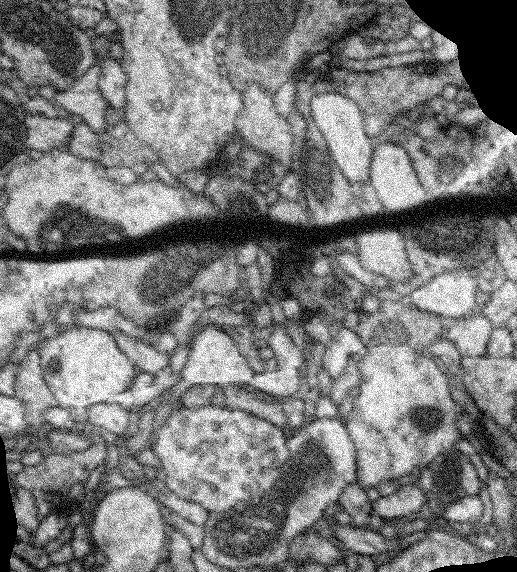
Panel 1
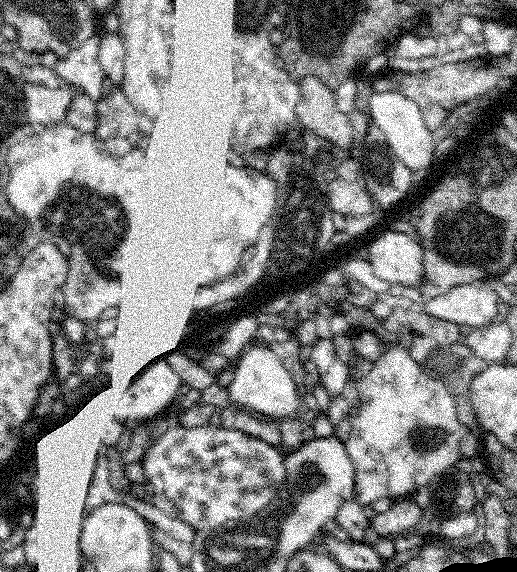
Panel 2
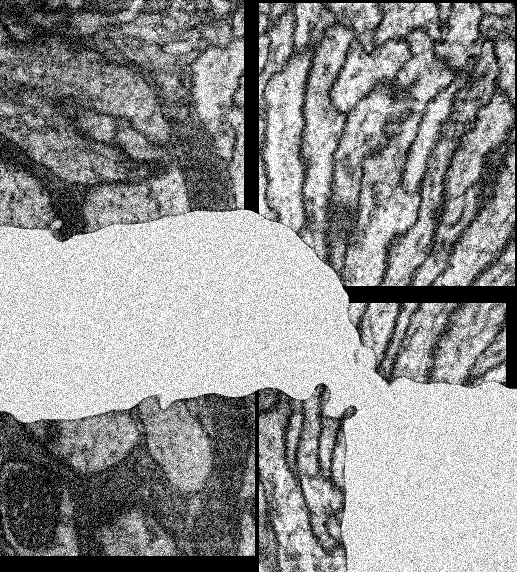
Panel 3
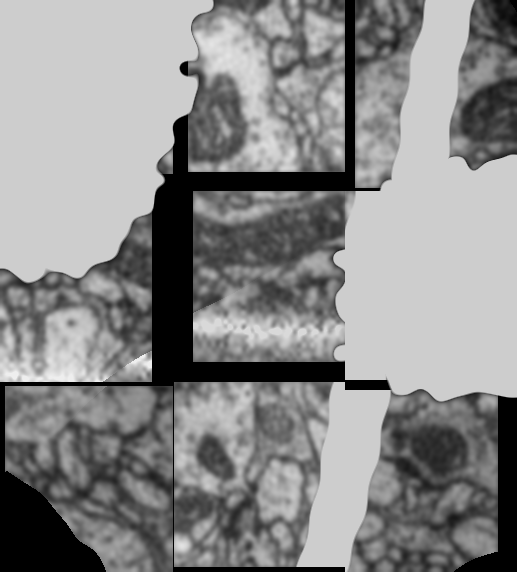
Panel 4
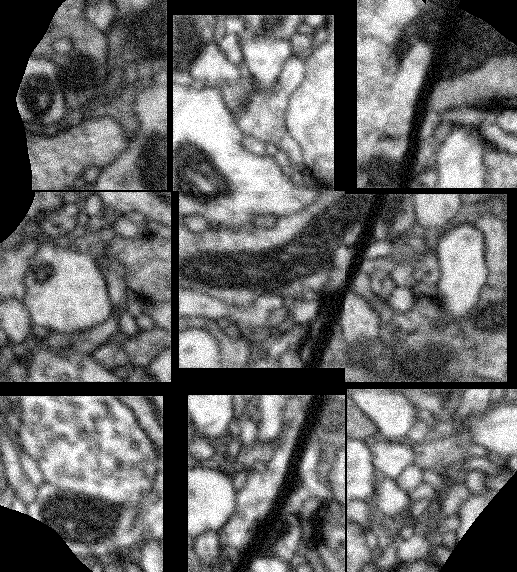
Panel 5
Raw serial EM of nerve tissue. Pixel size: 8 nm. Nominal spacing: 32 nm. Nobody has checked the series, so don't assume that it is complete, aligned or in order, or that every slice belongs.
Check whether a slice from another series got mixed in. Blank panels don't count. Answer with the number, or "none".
3

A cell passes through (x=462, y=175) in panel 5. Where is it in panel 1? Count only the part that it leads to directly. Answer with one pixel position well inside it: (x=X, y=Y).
(x=341, y=120)

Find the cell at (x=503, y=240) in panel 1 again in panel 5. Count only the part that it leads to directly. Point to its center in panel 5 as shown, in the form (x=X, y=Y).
(x=475, y=397)

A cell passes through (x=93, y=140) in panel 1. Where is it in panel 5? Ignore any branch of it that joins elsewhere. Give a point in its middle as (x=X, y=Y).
(x=236, y=96)

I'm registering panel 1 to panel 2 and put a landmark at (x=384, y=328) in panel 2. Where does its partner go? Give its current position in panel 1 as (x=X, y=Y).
(x=332, y=307)

